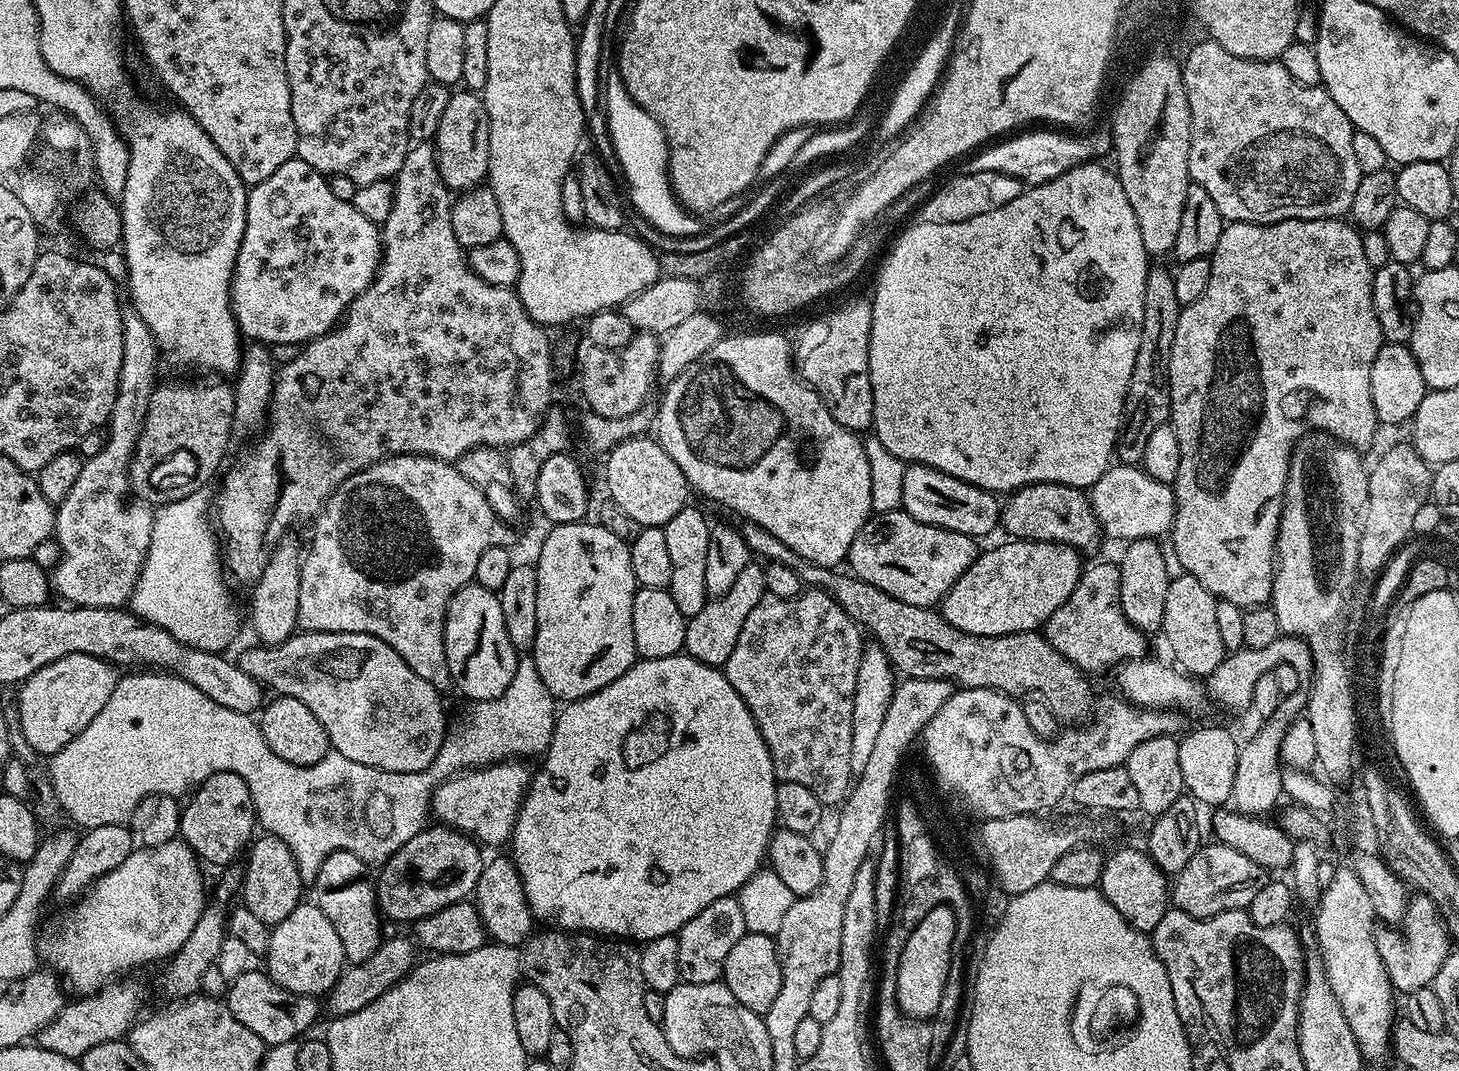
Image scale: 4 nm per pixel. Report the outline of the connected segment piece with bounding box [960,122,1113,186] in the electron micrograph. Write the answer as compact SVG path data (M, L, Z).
M1104 122L1104 125L1090 131L1087 136L1078 134L1072 136L1060 134L1058 132L1061 131L1058 130L1046 130L1030 132L1016 138L1012 136L971 155L961 163L961 173L968 175L988 171L1002 176L1006 174L1024 181L1022 183L1025 185L1031 186L1033 184L1045 184L1046 181L1060 177L1068 169L1103 159L1102 156L1112 152L1113 132L1109 123Z

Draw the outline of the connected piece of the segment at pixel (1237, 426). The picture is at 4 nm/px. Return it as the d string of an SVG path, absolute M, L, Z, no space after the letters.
M1347 219L1283 220L1277 224L1247 224L1241 220L1228 222L1224 225L1222 238L1218 238L1218 246L1212 251L1210 259L1212 261L1210 283L1206 286L1206 294L1202 294L1202 298L1198 298L1198 302L1190 302L1181 307L1178 330L1174 330L1174 346L1170 350L1170 370L1168 371L1170 402L1172 403L1170 423L1172 429L1176 431L1178 450L1180 451L1178 474L1174 481L1176 517L1172 523L1170 547L1174 550L1174 554L1178 554L1178 562L1182 562L1185 573L1198 578L1198 582L1202 582L1202 586L1206 586L1206 590L1210 590L1212 596L1216 597L1217 600L1234 602L1238 607L1247 610L1267 605L1272 599L1272 578L1276 574L1276 531L1280 528L1280 515L1284 509L1284 488L1288 484L1288 468L1292 464L1292 449L1296 447L1296 443L1304 439L1305 436L1317 432L1330 435L1357 450L1365 450L1364 448L1371 446L1372 439L1376 436L1376 428L1378 429L1378 421L1374 410L1374 398L1370 394L1370 369L1374 366L1374 358L1378 358L1378 350L1386 341L1382 334L1382 326L1378 326L1378 314L1374 314L1374 294L1372 293L1372 273L1374 269L1370 266L1370 262L1366 262L1366 253L1362 251L1361 233Z

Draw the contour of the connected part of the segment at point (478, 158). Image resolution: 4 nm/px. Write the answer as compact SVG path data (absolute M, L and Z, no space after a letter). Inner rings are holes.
M471 90L456 91L449 95L442 122L438 122L434 147L442 182L453 193L459 194L485 183L490 154L490 126L483 99Z

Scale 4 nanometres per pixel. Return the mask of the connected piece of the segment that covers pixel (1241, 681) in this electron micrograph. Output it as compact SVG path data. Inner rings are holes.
M1280 634L1277 639L1262 649L1240 648L1237 652L1228 652L1224 661L1206 678L1206 692L1212 695L1212 700L1216 704L1221 704L1224 708L1229 708L1232 712L1248 712L1252 706L1254 698L1254 685L1262 674L1272 672L1278 666L1294 666L1298 670L1301 681L1311 681L1314 675L1314 665L1312 653L1307 644L1301 642L1295 636L1285 636Z

